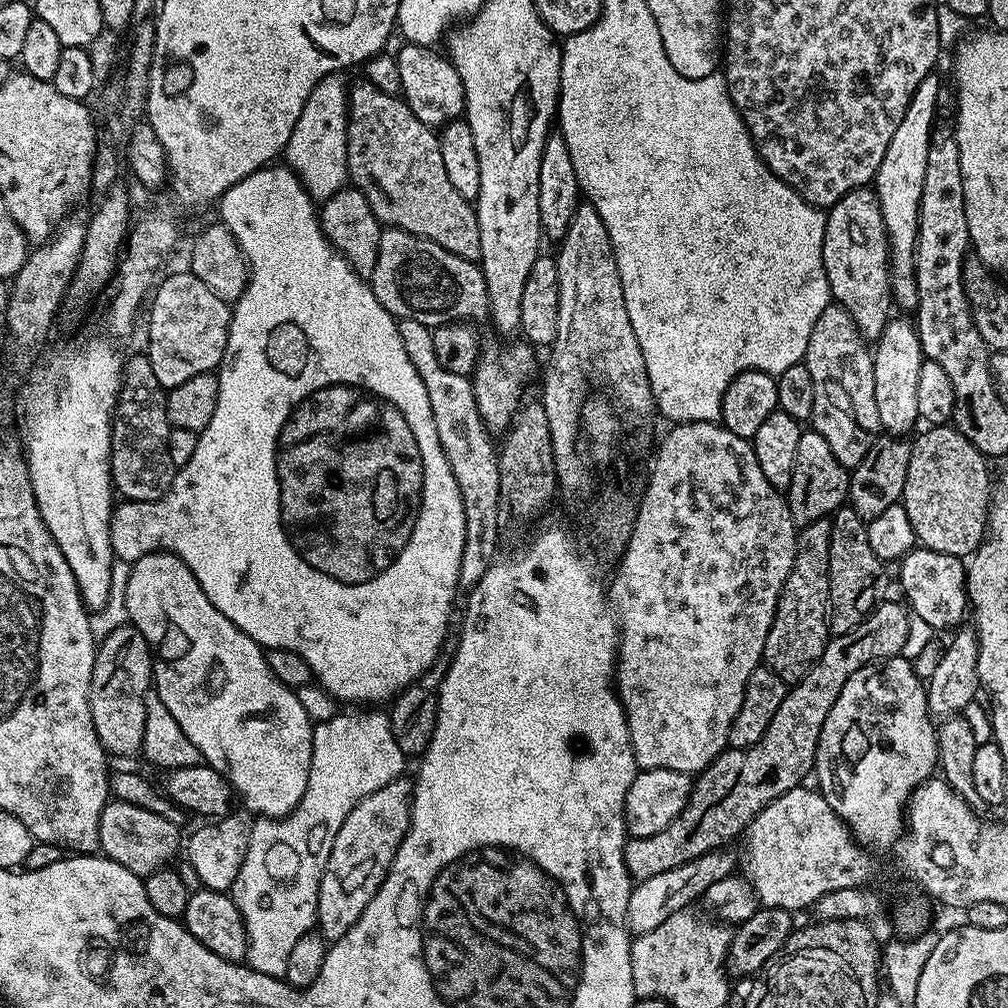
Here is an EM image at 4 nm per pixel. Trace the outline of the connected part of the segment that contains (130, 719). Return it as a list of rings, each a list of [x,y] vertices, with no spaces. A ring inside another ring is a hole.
[[[131,623],[123,624],[114,630],[114,634],[99,641],[88,687],[88,701],[94,730],[105,752],[113,757],[132,756],[141,751],[146,730],[145,697],[154,684],[152,662],[152,647]]]

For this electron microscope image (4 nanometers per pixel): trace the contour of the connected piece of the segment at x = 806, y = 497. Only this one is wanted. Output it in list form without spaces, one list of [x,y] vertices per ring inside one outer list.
[[[813,430],[801,431],[798,438],[798,454],[794,454],[794,478],[786,489],[788,509],[792,521],[798,526],[818,522],[831,517],[848,500],[849,469],[842,467],[834,458],[829,443]]]

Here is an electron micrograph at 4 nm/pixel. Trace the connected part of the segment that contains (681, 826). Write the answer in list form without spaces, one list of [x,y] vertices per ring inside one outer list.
[[[881,602],[849,632],[833,635],[822,650],[822,658],[818,658],[818,662],[809,670],[806,678],[789,687],[786,698],[782,698],[782,706],[778,706],[778,714],[774,714],[770,726],[766,726],[764,737],[749,748],[729,747],[721,752],[709,768],[695,777],[692,793],[682,814],[678,814],[678,818],[674,818],[674,822],[670,822],[666,830],[653,836],[638,836],[625,843],[626,870],[632,875],[633,881],[654,878],[654,874],[663,874],[664,871],[674,870],[702,854],[723,849],[736,835],[739,837],[747,829],[748,823],[767,804],[774,802],[774,798],[786,794],[791,788],[801,787],[807,781],[804,780],[807,776],[809,779],[816,762],[816,751],[822,726],[826,722],[826,714],[830,714],[830,706],[838,702],[838,694],[842,694],[842,686],[846,686],[846,678],[862,670],[862,666],[889,660],[891,656],[903,653],[906,634],[910,634],[910,612],[903,603],[900,604]]]

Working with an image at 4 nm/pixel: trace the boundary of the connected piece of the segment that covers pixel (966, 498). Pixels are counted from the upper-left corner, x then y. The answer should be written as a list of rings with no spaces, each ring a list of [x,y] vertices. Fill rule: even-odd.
[[[938,424],[923,430],[917,440],[911,441],[910,467],[906,470],[902,497],[910,526],[914,526],[914,534],[923,547],[938,554],[971,557],[986,536],[990,511],[989,461],[954,426]]]

